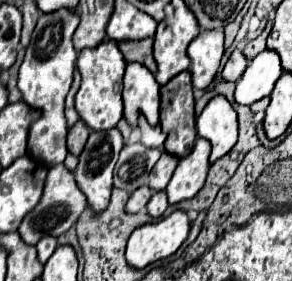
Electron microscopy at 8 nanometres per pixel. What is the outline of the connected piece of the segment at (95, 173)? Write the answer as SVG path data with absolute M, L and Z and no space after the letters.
M117 128L109 132L91 132L75 168L79 188L85 192L95 212L105 210L113 188L113 168L123 148L123 136Z

